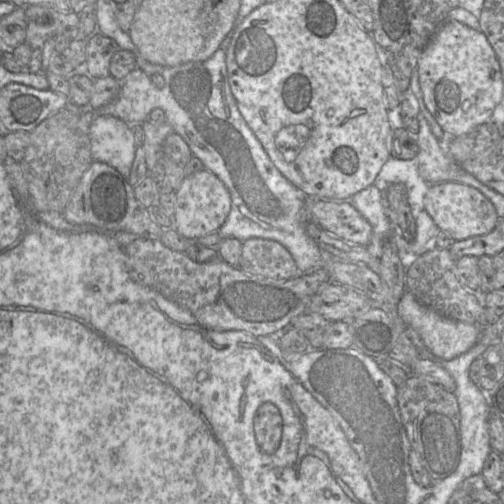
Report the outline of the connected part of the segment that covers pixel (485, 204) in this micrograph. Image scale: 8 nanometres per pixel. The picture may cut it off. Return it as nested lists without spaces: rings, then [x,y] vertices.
[[[453,181],[430,184],[424,198],[424,209],[440,230],[455,241],[488,234],[499,219],[494,205],[479,190]]]

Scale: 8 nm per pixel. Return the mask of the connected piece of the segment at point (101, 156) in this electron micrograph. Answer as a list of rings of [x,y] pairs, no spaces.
[[[96,116],[89,127],[89,138],[93,161],[112,166],[126,179],[136,152],[130,125],[113,116]]]

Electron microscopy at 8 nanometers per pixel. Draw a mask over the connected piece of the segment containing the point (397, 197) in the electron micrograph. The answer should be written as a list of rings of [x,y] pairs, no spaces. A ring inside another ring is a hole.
[[[392,183],[386,191],[388,202],[388,215],[394,231],[402,231],[407,241],[413,241],[416,237],[416,221],[412,215],[407,198],[407,188],[403,183]]]

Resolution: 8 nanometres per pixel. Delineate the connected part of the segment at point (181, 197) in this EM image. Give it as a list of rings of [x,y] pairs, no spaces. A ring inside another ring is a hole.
[[[202,170],[187,176],[176,191],[174,228],[182,236],[197,240],[217,232],[223,225],[231,209],[231,196],[224,183],[209,170]]]

